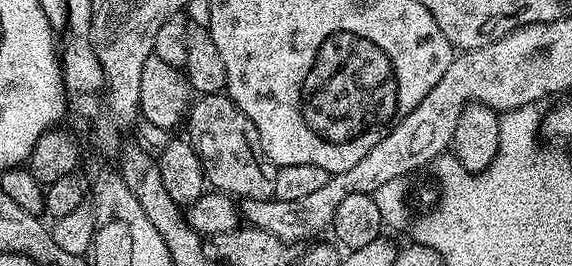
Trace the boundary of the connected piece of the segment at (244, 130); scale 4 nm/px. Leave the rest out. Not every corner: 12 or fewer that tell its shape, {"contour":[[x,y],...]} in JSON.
{"contour":[[223,93],[200,96],[186,136],[212,190],[270,201],[277,166]]}

